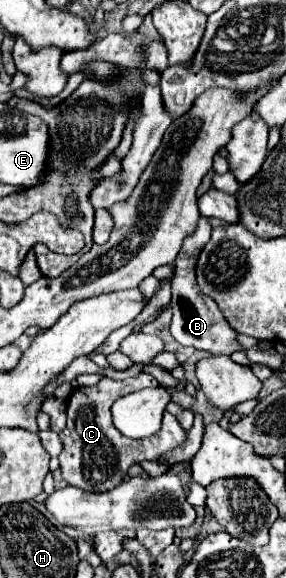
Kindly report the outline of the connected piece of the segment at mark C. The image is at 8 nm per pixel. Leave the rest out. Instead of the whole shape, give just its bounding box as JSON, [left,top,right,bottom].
[59,373,185,493]

